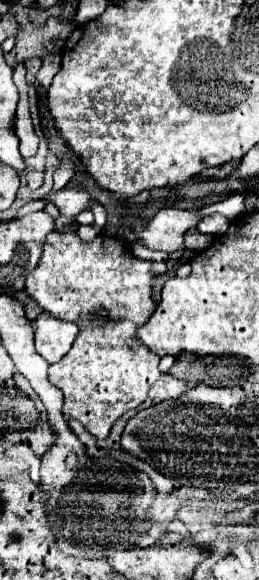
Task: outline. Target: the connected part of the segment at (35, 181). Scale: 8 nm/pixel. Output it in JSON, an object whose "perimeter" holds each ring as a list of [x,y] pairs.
{"perimeter":[[[34,169],[26,171],[26,175],[24,175],[24,181],[26,181],[26,185],[28,185],[30,191],[36,191],[42,185],[42,179],[44,179],[42,171],[34,171]]]}

